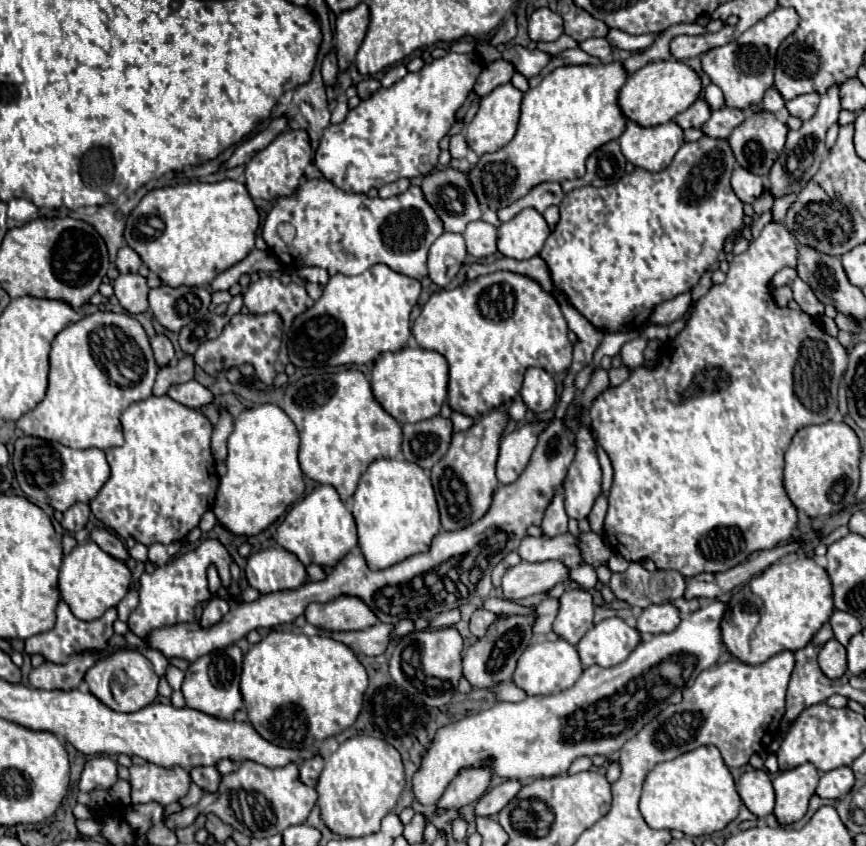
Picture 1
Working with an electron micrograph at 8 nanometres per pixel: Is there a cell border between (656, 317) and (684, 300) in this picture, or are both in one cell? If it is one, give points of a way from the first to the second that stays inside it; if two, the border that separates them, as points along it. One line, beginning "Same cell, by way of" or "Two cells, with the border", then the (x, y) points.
Same cell, by way of (670, 309)

